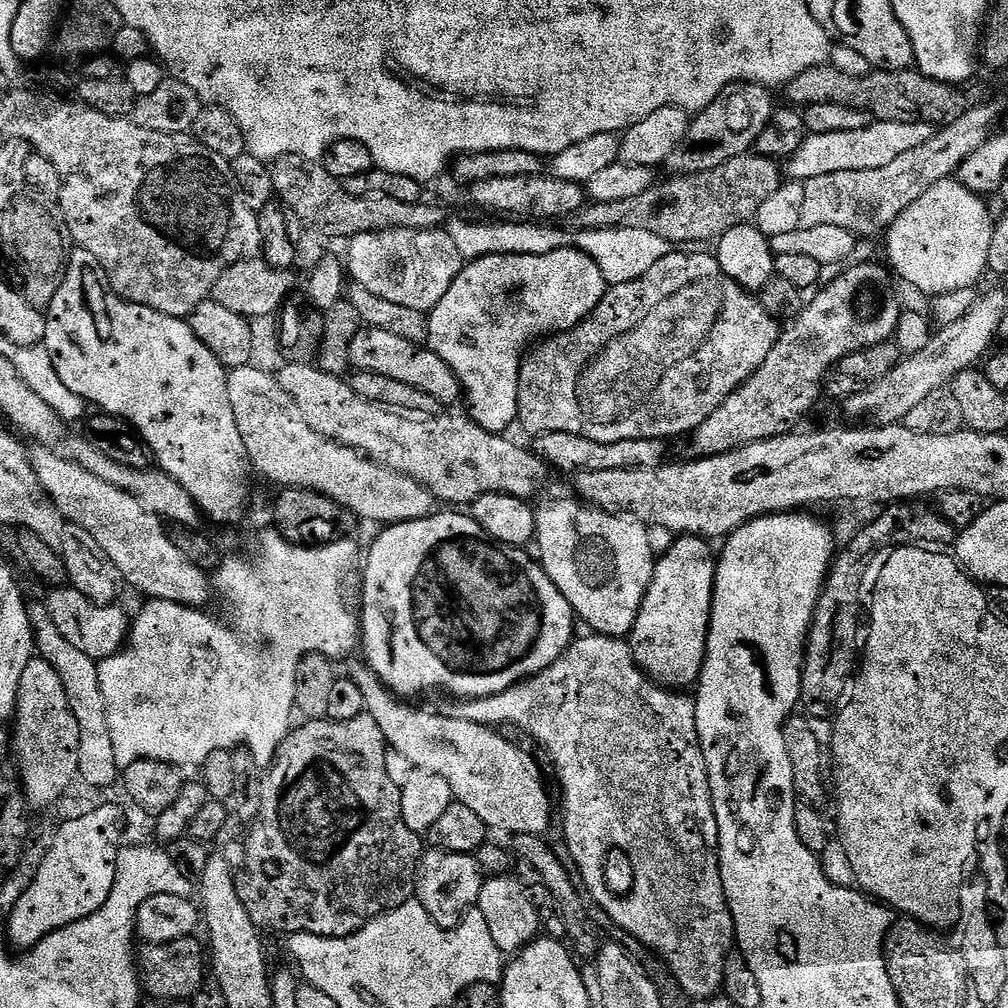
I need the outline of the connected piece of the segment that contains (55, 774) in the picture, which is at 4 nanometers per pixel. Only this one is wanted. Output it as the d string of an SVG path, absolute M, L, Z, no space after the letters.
M33 658L26 666L26 670L22 670L22 678L18 682L14 723L10 728L10 752L11 755L16 755L16 764L20 767L18 779L33 809L48 808L51 804L58 803L67 794L68 787L74 782L77 783L80 774L79 749L78 718L74 718L70 710L70 702L66 698L66 686L62 686L62 678L58 678L58 670L54 670L50 662Z

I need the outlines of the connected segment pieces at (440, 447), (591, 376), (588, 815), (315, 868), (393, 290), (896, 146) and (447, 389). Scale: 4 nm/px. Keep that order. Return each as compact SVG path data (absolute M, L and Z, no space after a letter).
M315 363L283 365L278 383L302 410L302 418L318 434L353 448L376 464L386 466L426 486L448 506L471 506L482 494L497 492L531 501L544 484L546 464L527 447L519 448L504 434L482 430L467 415L413 418L358 398L347 379L324 373Z
M673 250L669 256L662 258L662 262L654 262L654 266L650 266L650 270L642 274L642 278L611 285L605 291L602 302L598 302L596 309L576 328L563 334L553 334L537 343L525 355L520 366L516 391L516 418L519 427L524 427L531 434L565 431L604 444L626 439L660 439L668 442L671 441L671 436L687 437L698 426L702 426L702 422L706 422L706 418L710 418L710 414L714 414L714 410L718 410L718 406L722 406L722 402L726 402L726 398L734 394L734 390L742 387L758 370L758 366L762 366L762 362L766 362L766 354L774 350L782 331L781 321L769 314L753 293L747 292L726 275L711 251L704 251L708 250Z
M599 634L587 635L581 640L580 637L573 639L567 650L550 666L546 666L546 670L542 670L493 696L479 696L476 700L460 698L455 702L448 702L452 704L442 708L443 715L462 722L518 728L532 737L537 745L541 744L548 751L548 756L552 759L553 766L556 767L556 776L560 779L560 788L564 791L562 838L568 843L572 863L578 866L583 887L585 884L589 894L592 895L591 903L593 905L596 903L622 931L629 932L637 940L637 945L655 952L664 961L664 965L670 969L678 986L682 986L689 1001L709 1000L724 987L724 967L726 958L734 951L736 927L722 886L720 835L712 805L712 791L708 781L706 758L702 754L702 746L698 738L695 699L691 695L662 688L659 684L649 680L637 668L632 645L627 639Z
M362 715L358 718L350 718L350 722L334 722L330 719L310 720L293 727L288 737L282 742L280 749L276 751L276 758L270 767L263 773L260 781L261 808L255 823L251 825L248 838L246 837L248 877L237 883L238 898L242 898L242 906L246 906L246 914L256 924L256 927L264 930L273 928L276 932L293 934L314 934L326 938L346 938L360 932L380 916L385 916L390 910L398 910L398 906L408 903L416 894L416 867L420 865L420 858L426 848L422 843L421 833L412 832L410 826L402 818L402 794L400 787L393 782L390 774L386 774L386 754L390 751L388 740L382 734L378 722L370 715Z
M382 230L358 234L347 241L346 272L370 294L401 306L429 313L442 302L446 290L458 278L462 257L451 235L444 230Z
M873 119L872 124L862 126L862 130L838 130L838 134L808 134L797 152L786 160L786 176L792 182L807 182L826 174L842 174L850 170L879 170L881 166L896 161L901 154L922 146L922 142L930 142L933 131L933 125L926 122L886 122Z
M362 327L350 343L349 362L355 371L383 374L385 378L394 378L406 386L414 386L414 390L422 390L422 394L438 398L441 406L448 406L462 396L460 379L454 370L450 370L450 366L446 366L446 362L442 362L442 358L438 358L438 354L424 344L406 342L406 338L398 338L387 330Z

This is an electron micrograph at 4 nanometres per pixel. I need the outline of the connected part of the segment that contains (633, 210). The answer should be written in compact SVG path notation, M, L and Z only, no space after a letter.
M757 154L730 158L730 162L722 162L722 166L714 170L695 172L689 176L673 175L668 178L672 180L665 184L653 184L646 194L638 194L638 198L626 198L623 202L589 203L568 216L566 228L570 232L607 232L610 228L647 230L649 234L658 234L660 240L673 246L704 246L707 240L719 241L720 237L734 230L734 226L751 223L763 202L780 188L783 178L781 165L773 158Z

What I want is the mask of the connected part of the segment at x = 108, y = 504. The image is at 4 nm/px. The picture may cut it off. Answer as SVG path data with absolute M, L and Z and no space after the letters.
M36 446L31 449L30 459L32 469L38 474L42 486L48 491L48 497L56 503L58 510L64 515L68 524L77 524L85 528L95 540L98 546L118 566L120 579L125 585L137 588L148 600L165 600L175 604L184 604L187 608L205 607L204 603L208 600L208 588L210 592L209 577L200 569L199 566L190 562L182 550L178 550L168 537L168 529L162 523L159 516L155 516L138 498L118 490L118 486L110 486L110 482L102 482L102 478L94 478L90 470L82 470L82 466L75 461L68 459L67 456L51 448Z

